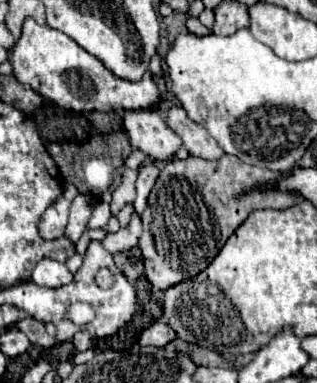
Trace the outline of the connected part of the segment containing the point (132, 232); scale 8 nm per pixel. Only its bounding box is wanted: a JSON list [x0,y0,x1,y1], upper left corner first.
[100,213,142,253]

